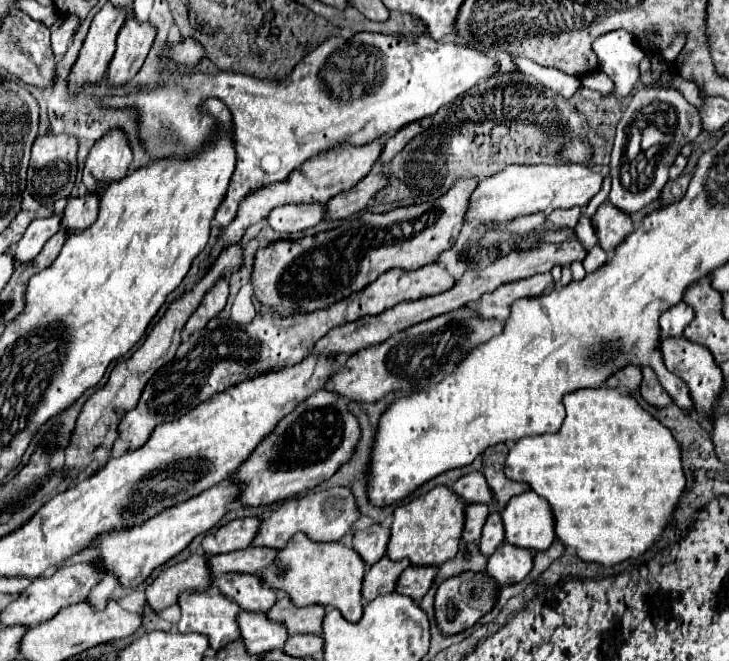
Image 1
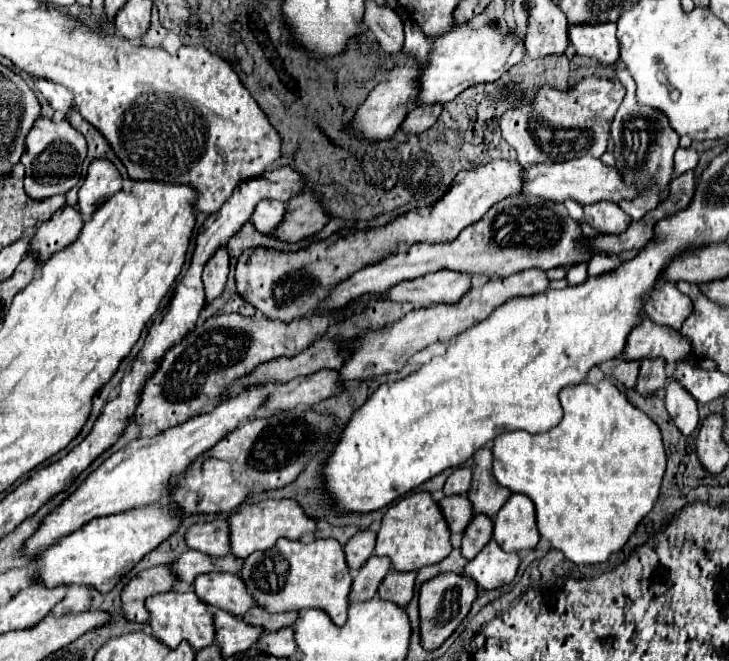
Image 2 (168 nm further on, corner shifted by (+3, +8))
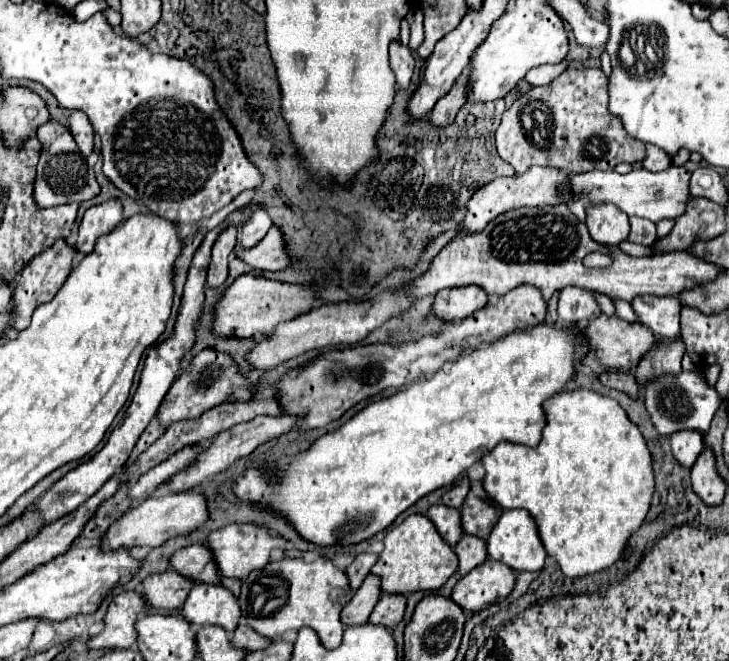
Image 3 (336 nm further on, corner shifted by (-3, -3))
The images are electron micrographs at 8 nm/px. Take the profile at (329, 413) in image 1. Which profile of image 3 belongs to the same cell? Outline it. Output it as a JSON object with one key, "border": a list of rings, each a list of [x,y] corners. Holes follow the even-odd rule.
{"border":[[[194,487],[184,493],[168,493],[164,497],[152,497],[140,503],[138,507],[128,509],[112,527],[108,529],[106,537],[102,543],[108,549],[118,549],[118,547],[158,547],[166,543],[170,537],[186,535],[194,529],[198,529],[210,513],[206,511],[206,495],[202,495],[202,487]]]}

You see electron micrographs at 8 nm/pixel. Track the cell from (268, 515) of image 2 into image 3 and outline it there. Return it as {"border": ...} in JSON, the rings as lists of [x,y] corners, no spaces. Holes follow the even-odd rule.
{"border":[[[250,523],[226,525],[226,527],[210,533],[210,537],[208,537],[208,547],[214,551],[220,575],[222,577],[234,577],[234,579],[246,579],[246,575],[250,575],[252,571],[266,567],[272,551],[282,549],[286,543],[288,541],[282,535],[272,535],[268,531],[268,527],[250,525]]]}

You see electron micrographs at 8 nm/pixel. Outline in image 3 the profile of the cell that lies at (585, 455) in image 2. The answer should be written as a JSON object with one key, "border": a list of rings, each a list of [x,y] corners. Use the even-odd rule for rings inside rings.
{"border":[[[574,389],[572,393],[570,391],[562,391],[558,395],[554,395],[552,399],[546,401],[546,427],[544,427],[544,433],[542,433],[542,441],[538,447],[526,447],[526,445],[516,445],[516,443],[498,443],[486,457],[482,457],[482,463],[486,467],[486,477],[484,477],[484,489],[488,493],[488,497],[500,505],[502,509],[516,509],[516,507],[522,507],[522,509],[528,509],[532,513],[532,517],[536,519],[538,523],[538,531],[540,531],[540,537],[542,537],[542,543],[546,547],[546,553],[550,557],[554,557],[562,569],[562,573],[566,577],[584,577],[584,575],[592,575],[592,573],[598,573],[598,571],[604,571],[608,569],[612,563],[616,563],[622,553],[626,551],[628,547],[628,541],[630,541],[630,535],[634,531],[638,531],[638,527],[642,525],[642,521],[646,519],[646,513],[650,511],[650,499],[652,499],[652,493],[654,493],[654,467],[652,467],[652,455],[646,447],[646,439],[640,435],[640,429],[636,423],[630,421],[630,417],[626,417],[626,411],[618,405],[616,399],[610,399],[606,395],[600,395],[596,391],[590,391],[590,389]]]}

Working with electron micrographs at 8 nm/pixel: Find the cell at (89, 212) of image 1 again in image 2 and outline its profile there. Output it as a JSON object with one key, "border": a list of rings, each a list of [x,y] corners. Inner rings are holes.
{"border":[[[64,206],[52,220],[40,224],[36,228],[36,234],[30,240],[28,254],[36,256],[40,264],[44,264],[54,252],[66,248],[72,244],[72,240],[78,238],[82,230],[82,218],[78,214],[78,208],[74,206]]]}

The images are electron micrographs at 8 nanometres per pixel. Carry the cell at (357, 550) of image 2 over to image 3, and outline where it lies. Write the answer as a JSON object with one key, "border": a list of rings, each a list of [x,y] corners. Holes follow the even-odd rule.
{"border":[[[360,553],[354,557],[354,561],[346,567],[346,575],[350,579],[350,587],[356,591],[362,581],[366,579],[366,575],[370,573],[370,569],[374,567],[374,563],[378,561],[376,553]]]}

